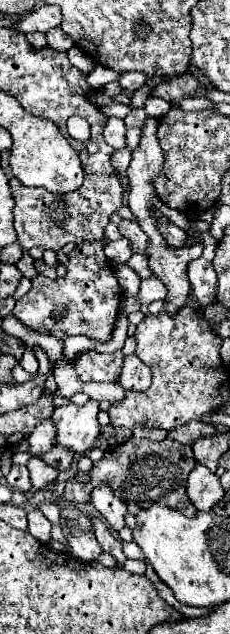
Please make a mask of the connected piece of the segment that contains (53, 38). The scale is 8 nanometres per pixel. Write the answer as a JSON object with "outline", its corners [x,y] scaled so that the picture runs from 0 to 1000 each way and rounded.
{"outline":[[[222,46],[204,52],[204,71],[239,80],[300,80],[317,74],[317,62],[274,52],[274,46]]]}

